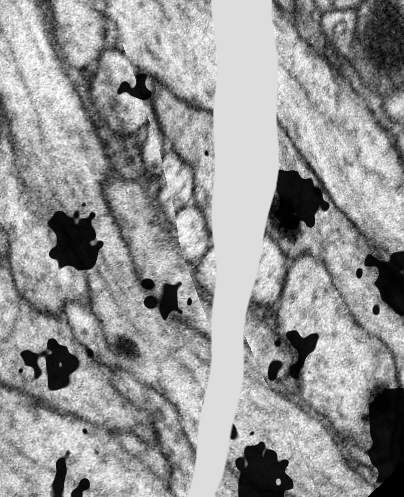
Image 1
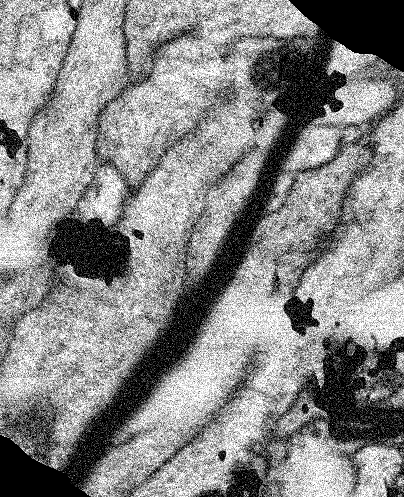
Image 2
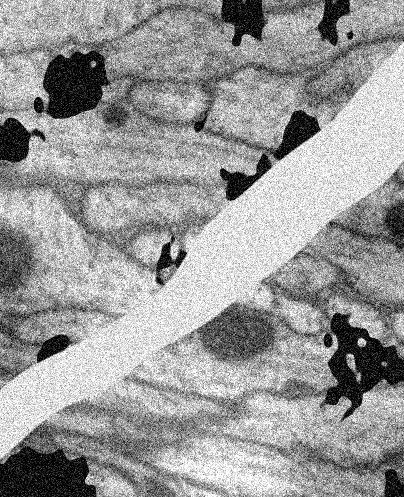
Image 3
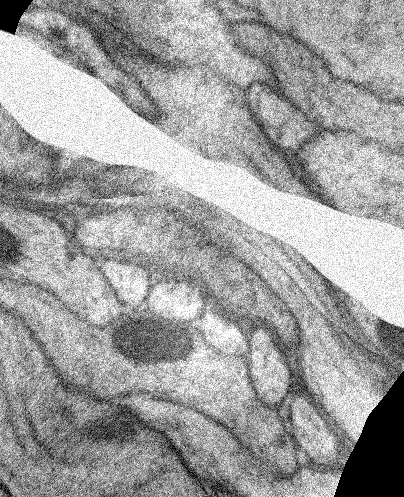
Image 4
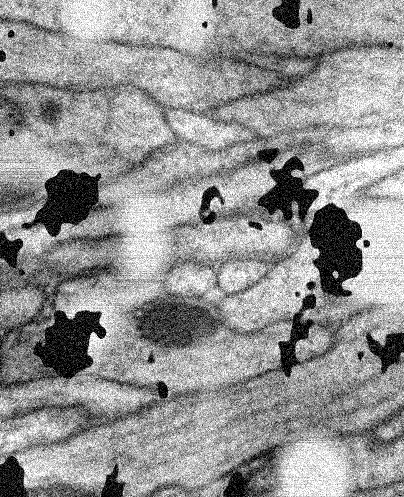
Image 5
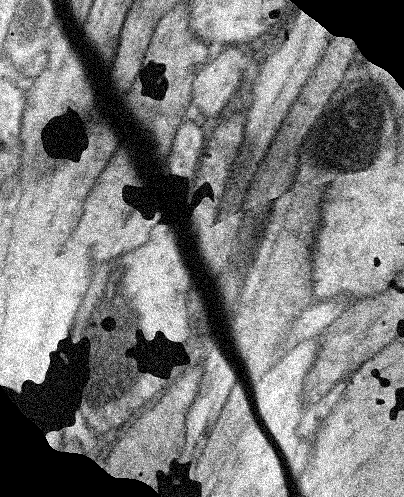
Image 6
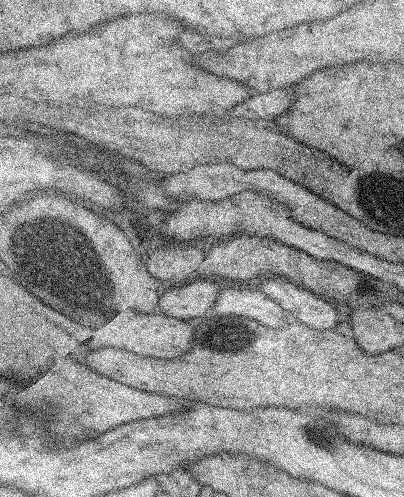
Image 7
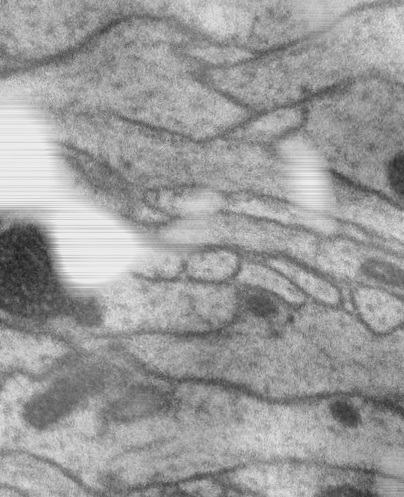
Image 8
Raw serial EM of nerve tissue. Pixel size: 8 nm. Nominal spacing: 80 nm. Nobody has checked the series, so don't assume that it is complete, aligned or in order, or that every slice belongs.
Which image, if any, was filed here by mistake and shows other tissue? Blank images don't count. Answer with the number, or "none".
none

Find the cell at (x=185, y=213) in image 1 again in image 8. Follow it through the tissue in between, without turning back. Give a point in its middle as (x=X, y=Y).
(x=215, y=265)

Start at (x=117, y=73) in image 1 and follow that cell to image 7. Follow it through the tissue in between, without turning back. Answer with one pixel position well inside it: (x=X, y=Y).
(x=308, y=309)

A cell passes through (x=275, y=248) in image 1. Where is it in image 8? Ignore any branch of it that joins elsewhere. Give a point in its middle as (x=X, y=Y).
(x=150, y=261)

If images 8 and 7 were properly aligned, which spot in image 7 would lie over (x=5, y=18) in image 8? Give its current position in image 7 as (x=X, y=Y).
(x=26, y=1)

